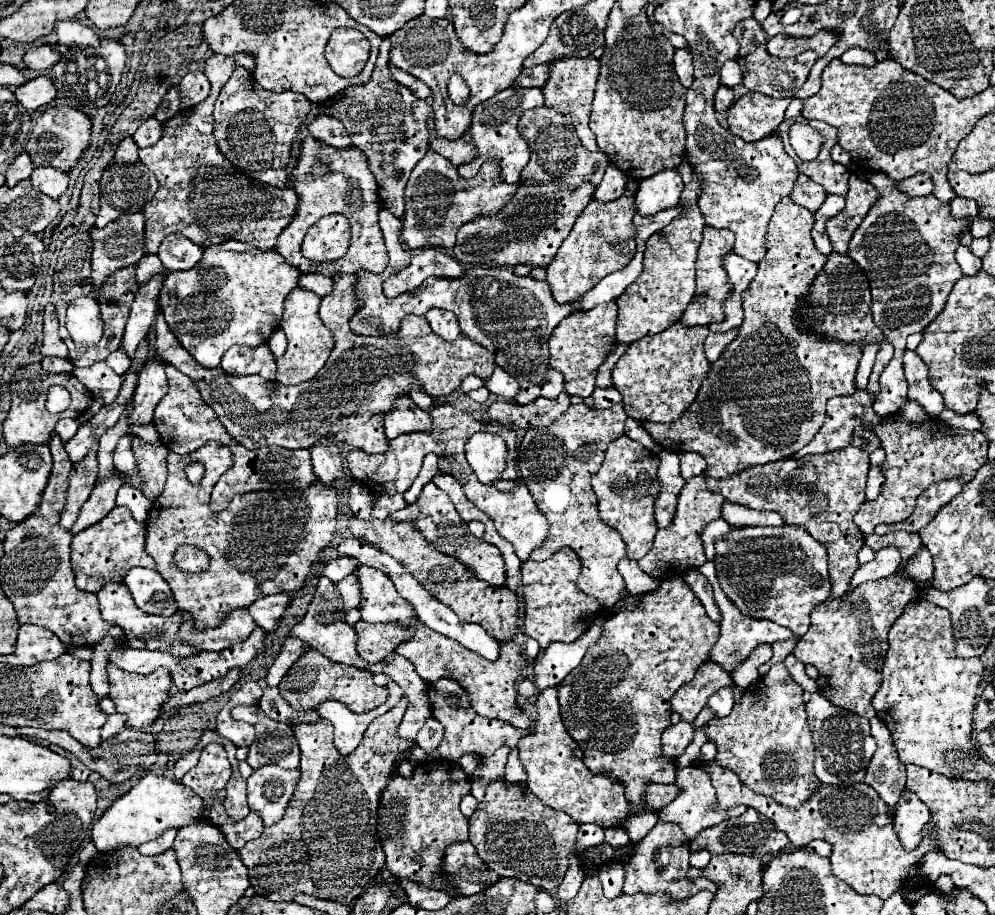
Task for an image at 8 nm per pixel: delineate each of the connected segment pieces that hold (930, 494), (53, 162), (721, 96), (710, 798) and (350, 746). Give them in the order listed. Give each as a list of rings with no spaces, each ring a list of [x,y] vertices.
[[[949,479],[949,481],[941,481],[931,485],[919,499],[917,499],[917,507],[913,511],[913,515],[901,523],[893,523],[893,525],[877,525],[875,533],[877,535],[885,535],[885,533],[893,533],[893,531],[909,531],[909,533],[917,533],[921,527],[925,527],[935,515],[937,511],[949,503],[963,487],[961,479]]]
[[[49,107],[45,113],[37,117],[35,131],[27,141],[25,151],[31,155],[35,167],[57,167],[61,171],[69,171],[77,165],[83,153],[91,145],[91,119],[87,113],[81,113],[73,107]]]
[[[721,85],[715,93],[715,111],[727,111],[733,105],[735,97],[733,97],[733,89]]]
[[[689,765],[689,767],[683,767],[677,771],[677,783],[679,787],[679,795],[675,797],[673,803],[669,803],[667,807],[663,807],[659,811],[659,819],[663,821],[671,821],[671,823],[677,823],[685,837],[691,841],[699,831],[707,829],[707,827],[713,827],[713,825],[719,825],[721,821],[725,819],[731,819],[731,817],[739,817],[743,815],[745,811],[715,811],[715,803],[717,803],[717,793],[715,793],[715,787],[711,785],[711,779],[709,775],[699,767],[699,765]]]
[[[325,701],[317,707],[317,711],[323,719],[329,719],[333,723],[333,727],[335,727],[335,747],[343,755],[347,755],[347,753],[351,753],[359,747],[359,743],[363,739],[363,733],[369,727],[369,723],[375,717],[387,713],[387,703],[383,703],[381,707],[377,707],[373,711],[357,715],[357,713],[349,711],[339,701]]]

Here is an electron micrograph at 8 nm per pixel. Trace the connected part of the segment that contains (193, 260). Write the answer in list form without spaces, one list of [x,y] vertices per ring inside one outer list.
[[[169,235],[161,243],[157,255],[167,271],[183,271],[199,263],[203,255],[203,247],[197,247],[183,235]]]

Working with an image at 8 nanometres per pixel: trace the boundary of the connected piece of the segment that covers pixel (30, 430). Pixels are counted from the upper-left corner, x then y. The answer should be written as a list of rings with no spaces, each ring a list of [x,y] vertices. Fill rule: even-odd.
[[[31,363],[31,365],[15,369],[15,373],[11,373],[11,379],[9,379],[9,391],[11,391],[13,401],[11,401],[9,415],[3,423],[3,431],[5,431],[5,441],[11,447],[17,447],[19,443],[49,443],[53,429],[55,429],[55,423],[59,419],[63,419],[63,417],[75,419],[75,417],[83,415],[85,409],[91,403],[91,393],[75,379],[75,375],[71,375],[71,373],[57,373],[57,375],[49,373],[41,367],[41,363]],[[51,385],[67,387],[69,393],[71,393],[71,399],[73,399],[71,403],[77,403],[77,411],[63,411],[59,415],[51,415],[45,409],[45,399],[47,399]]]

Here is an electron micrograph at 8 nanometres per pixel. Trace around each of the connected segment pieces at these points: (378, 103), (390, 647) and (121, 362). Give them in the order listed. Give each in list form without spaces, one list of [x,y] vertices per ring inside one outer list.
[[[385,39],[379,49],[373,77],[367,85],[351,85],[339,91],[335,99],[329,99],[327,103],[319,105],[319,113],[343,121],[345,129],[351,135],[353,145],[361,149],[367,157],[367,163],[379,187],[379,197],[383,199],[383,207],[389,209],[395,217],[401,217],[405,203],[405,183],[415,163],[429,149],[429,129],[427,129],[429,105],[417,99],[411,91],[407,91],[407,87],[391,79],[387,67],[389,49],[391,41]]]
[[[357,623],[355,625],[359,633],[357,641],[357,653],[371,663],[383,661],[389,653],[397,649],[399,643],[409,639],[409,631],[405,631],[401,625],[391,625],[391,623]]]
[[[119,349],[113,351],[113,353],[107,357],[107,365],[109,365],[117,375],[123,375],[123,373],[125,373],[125,367],[129,367],[129,363],[131,363],[131,359],[123,357]]]

